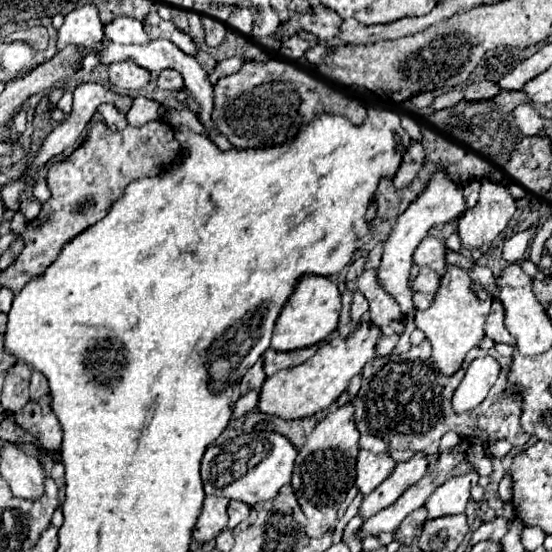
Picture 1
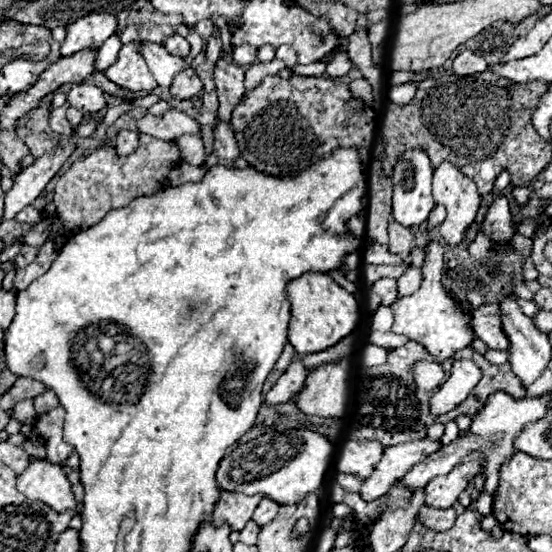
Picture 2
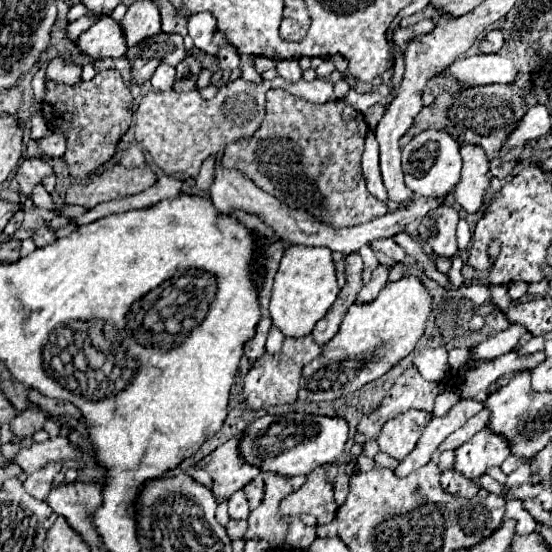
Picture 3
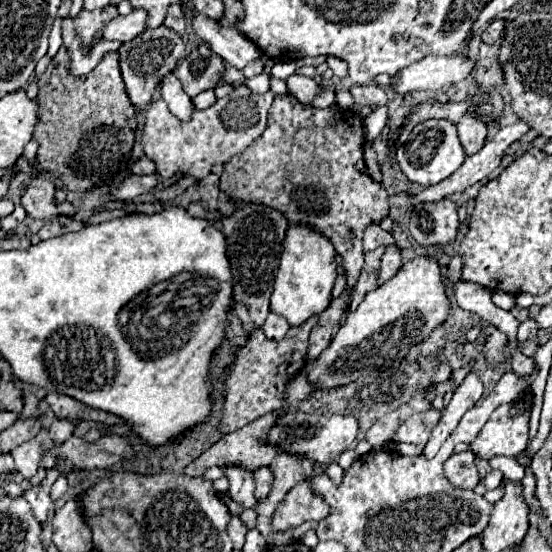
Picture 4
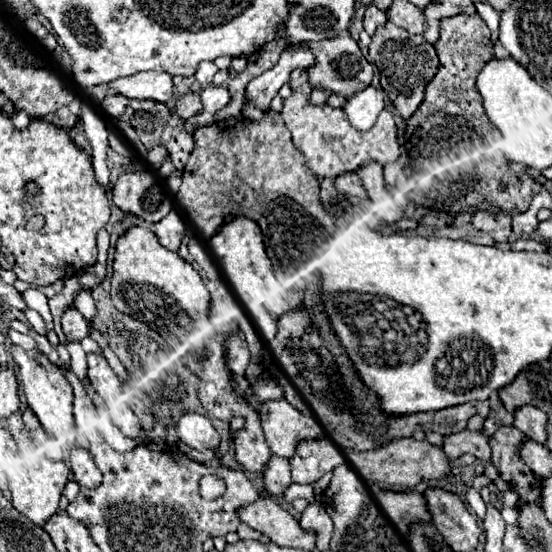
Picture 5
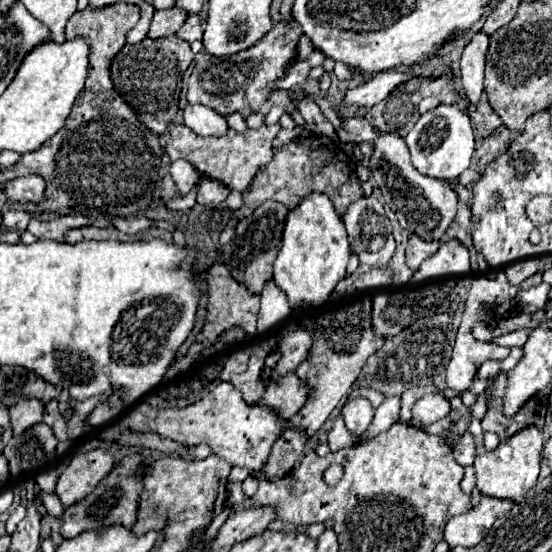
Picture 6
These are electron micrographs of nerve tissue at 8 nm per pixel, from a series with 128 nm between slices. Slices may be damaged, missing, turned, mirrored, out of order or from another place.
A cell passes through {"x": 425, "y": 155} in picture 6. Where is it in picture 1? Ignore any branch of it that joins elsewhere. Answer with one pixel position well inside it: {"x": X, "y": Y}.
{"x": 443, "y": 202}

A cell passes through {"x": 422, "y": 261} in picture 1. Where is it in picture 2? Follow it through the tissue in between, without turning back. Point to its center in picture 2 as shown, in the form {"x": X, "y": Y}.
{"x": 401, "y": 240}

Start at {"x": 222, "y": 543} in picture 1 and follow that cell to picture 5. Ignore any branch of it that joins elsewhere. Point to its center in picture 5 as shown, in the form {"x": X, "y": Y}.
{"x": 403, "y": 462}

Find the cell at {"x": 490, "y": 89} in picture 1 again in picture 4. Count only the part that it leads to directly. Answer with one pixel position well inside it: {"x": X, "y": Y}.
{"x": 491, "y": 34}

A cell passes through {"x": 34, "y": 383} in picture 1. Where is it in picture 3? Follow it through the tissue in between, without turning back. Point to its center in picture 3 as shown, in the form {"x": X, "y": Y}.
{"x": 32, "y": 420}

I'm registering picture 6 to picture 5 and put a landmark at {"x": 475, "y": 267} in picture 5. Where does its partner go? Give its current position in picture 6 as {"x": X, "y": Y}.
{"x": 65, "y": 264}

